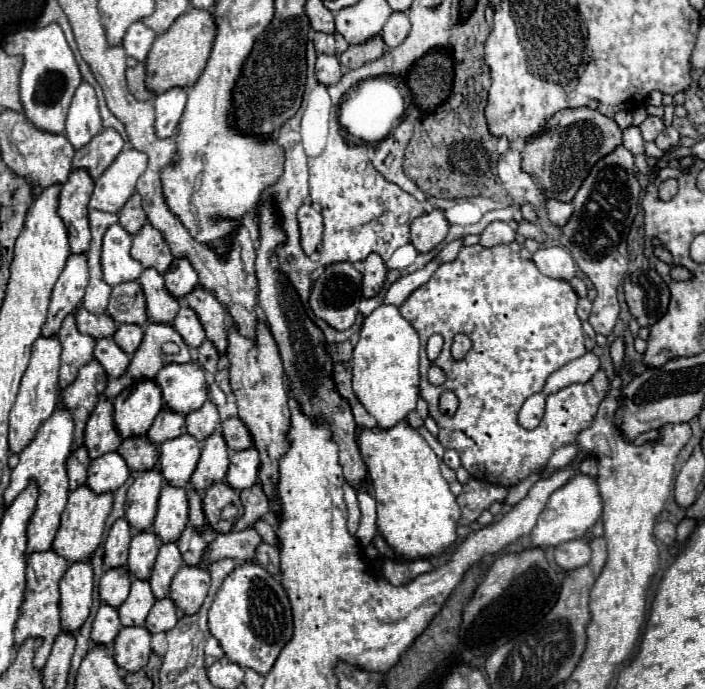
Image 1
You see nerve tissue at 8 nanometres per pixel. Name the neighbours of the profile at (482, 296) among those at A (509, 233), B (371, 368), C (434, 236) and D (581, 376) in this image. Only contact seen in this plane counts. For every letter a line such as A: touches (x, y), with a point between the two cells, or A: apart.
A: touches (494, 245)
B: touches (419, 346)
C: apart
D: touches (576, 382)

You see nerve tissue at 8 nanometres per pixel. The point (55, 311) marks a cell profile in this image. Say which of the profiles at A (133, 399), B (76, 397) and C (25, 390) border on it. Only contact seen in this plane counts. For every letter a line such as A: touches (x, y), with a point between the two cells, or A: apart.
A: apart
B: apart
C: touches (48, 335)

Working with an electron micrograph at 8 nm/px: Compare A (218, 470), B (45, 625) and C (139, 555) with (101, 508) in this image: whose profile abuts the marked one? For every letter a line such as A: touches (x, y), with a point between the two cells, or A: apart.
A: apart
B: touches (61, 555)
C: apart

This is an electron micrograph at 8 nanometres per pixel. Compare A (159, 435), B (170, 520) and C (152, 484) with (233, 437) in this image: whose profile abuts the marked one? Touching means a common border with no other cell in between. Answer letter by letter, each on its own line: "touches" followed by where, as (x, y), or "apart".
A: apart
B: apart
C: apart

